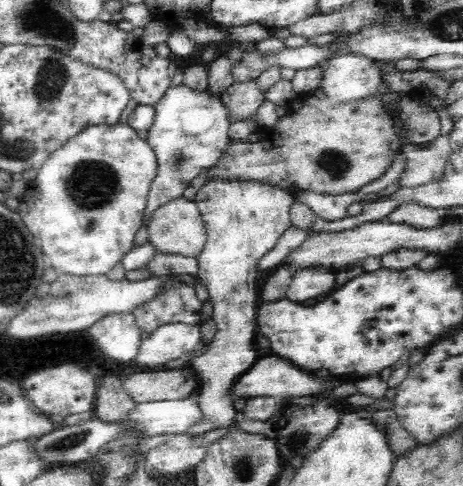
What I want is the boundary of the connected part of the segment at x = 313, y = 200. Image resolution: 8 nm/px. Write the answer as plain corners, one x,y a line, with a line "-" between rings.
300,192
293,194
293,198
298,203
306,205
306,208
310,208
318,218
326,222
334,222
344,220
348,216
347,208
357,201
358,197
354,192
338,195

